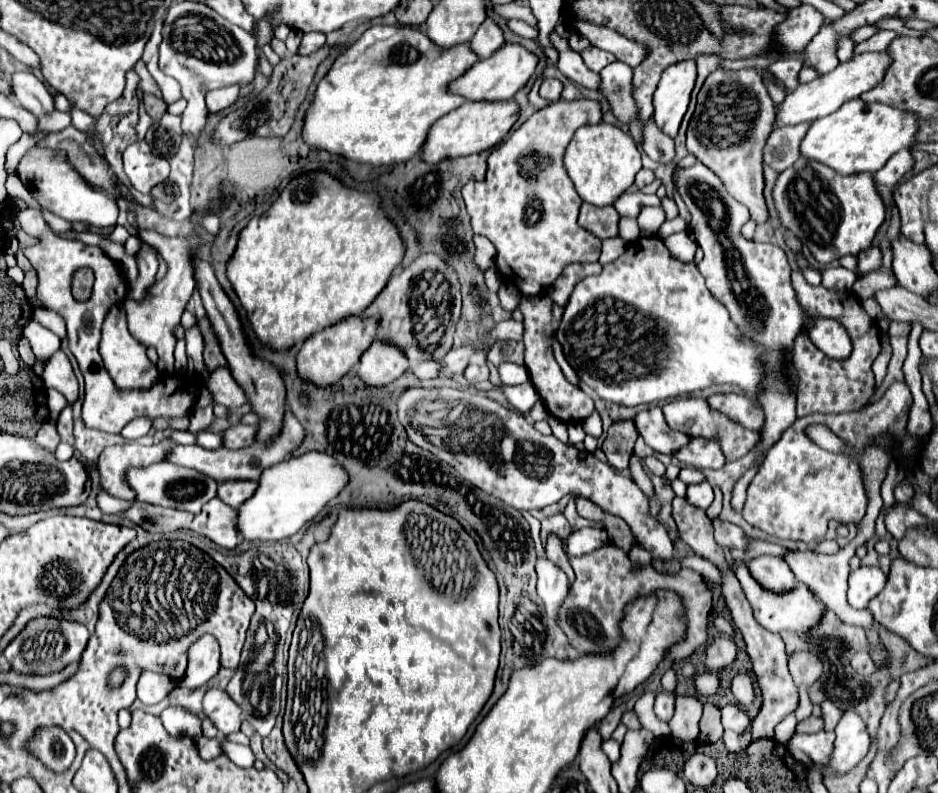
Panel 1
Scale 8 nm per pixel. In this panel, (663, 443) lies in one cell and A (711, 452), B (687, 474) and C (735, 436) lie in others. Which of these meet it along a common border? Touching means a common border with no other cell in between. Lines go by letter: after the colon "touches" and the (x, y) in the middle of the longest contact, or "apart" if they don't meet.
A: touches (681, 445)
B: apart
C: touches (671, 427)

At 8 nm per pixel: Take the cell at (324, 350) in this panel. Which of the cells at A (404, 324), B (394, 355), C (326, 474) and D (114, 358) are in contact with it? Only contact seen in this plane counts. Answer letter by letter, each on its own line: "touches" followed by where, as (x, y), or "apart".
A: touches (378, 322)
B: touches (364, 352)
C: apart
D: apart

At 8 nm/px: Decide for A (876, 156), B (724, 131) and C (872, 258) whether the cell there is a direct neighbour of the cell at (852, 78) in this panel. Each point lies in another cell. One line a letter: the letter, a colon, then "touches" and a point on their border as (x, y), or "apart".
A: touches (837, 109)
B: touches (775, 118)
C: apart

